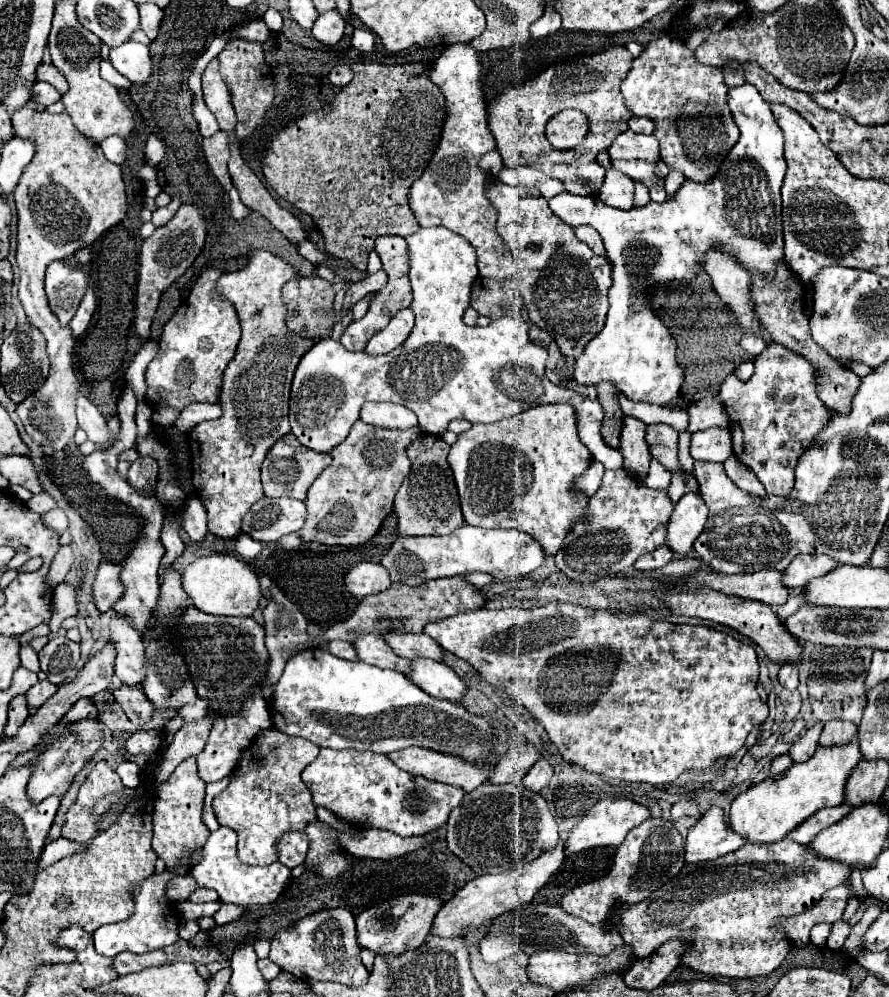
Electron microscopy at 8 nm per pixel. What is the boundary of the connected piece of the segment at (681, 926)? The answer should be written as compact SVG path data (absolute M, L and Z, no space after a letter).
M779 840L779 842L773 842L771 846L755 846L755 842L747 842L745 846L741 846L739 850L727 854L727 856L721 856L717 860L711 860L711 862L701 862L701 864L687 864L683 866L683 870L677 874L677 878L671 878L671 882L665 882L659 890L655 890L649 898L637 902L635 906L629 906L627 910L621 912L621 936L625 940L625 944L629 944L637 958L645 958L649 954L653 954L663 942L671 940L671 938L687 938L691 942L689 950L699 950L699 952L685 952L685 956L681 958L681 964L697 970L697 972L703 972L703 974L711 974L711 976L729 976L729 978L757 978L757 976L767 976L771 974L775 968L779 968L779 964L785 960L785 956L789 954L791 950L791 942L787 940L787 936L783 934L783 928L779 924L775 924L775 920L787 920L795 914L803 914L803 910L809 910L811 906L815 906L815 902L819 902L819 898L823 898L825 890L831 890L839 884L845 884L845 880L849 878L851 874L851 866L843 866L843 862L827 862L827 858L815 858L815 854L807 854L807 846L803 844L797 844L793 840Z

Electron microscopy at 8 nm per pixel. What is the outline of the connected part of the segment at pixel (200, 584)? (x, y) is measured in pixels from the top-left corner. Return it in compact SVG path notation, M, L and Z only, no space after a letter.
M229 554L201 556L183 572L183 590L193 600L193 606L205 614L221 616L251 616L259 606L261 588L255 572L247 562Z

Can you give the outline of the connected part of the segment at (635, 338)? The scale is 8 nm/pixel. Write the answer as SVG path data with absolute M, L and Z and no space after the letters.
M741 84L741 86L733 86L729 88L729 94L727 94L727 104L731 108L731 114L733 118L737 118L737 126L741 130L741 136L739 136L739 142L731 148L729 156L723 160L723 166L719 166L719 174L715 174L715 178L711 178L711 182L691 182L689 178L681 184L681 188L675 192L675 196L667 196L665 202L647 202L647 206L633 206L631 210L617 210L617 208L611 208L607 204L603 204L601 200L597 198L587 198L587 196L575 196L575 194L569 194L569 192L561 192L557 196L553 196L549 200L549 208L567 224L571 226L577 226L577 224L589 224L593 226L601 238L603 238L603 244L605 244L605 250L607 250L607 256L609 260L613 262L613 286L609 290L609 312L607 312L607 322L605 322L605 328L601 330L601 334L597 334L585 348L585 352L575 360L575 380L581 382L581 384L599 384L603 380L607 382L613 382L627 398L631 400L641 400L641 402L649 402L649 404L667 404L671 398L679 396L679 388L681 388L681 382L683 382L683 370L677 366L677 360L675 360L675 338L671 336L671 332L667 330L667 326L663 326L663 322L653 314L649 302L645 302L643 298L639 298L641 292L645 292L647 288L651 286L659 286L661 282L689 282L691 278L695 278L695 274L699 272L699 264L705 262L705 252L711 248L711 246L717 246L719 250L723 252L731 252L739 258L739 262L743 264L743 268L749 272L755 272L755 274L767 274L767 278L773 278L775 274L775 264L779 260L783 260L783 226L781 226L781 184L783 184L783 176L785 176L785 158L783 158L783 132L779 130L771 110L769 110L769 104L763 100L763 96L759 94L759 90L751 84Z

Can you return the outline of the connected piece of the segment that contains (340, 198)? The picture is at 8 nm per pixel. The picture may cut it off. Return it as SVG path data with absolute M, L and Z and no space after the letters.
M355 62L351 64L353 70L353 80L341 88L341 92L335 96L335 100L319 110L307 112L305 116L297 118L295 122L283 126L275 136L271 136L271 140L267 142L267 148L263 150L263 176L269 182L269 186L287 202L295 204L295 208L307 212L313 216L317 228L321 230L323 238L325 238L325 250L335 256L335 258L345 258L349 260L355 268L365 270L367 268L367 252L373 250L375 240L379 236L409 236L415 230L419 230L419 222L413 216L413 210L409 208L407 202L407 194L411 184L425 172L425 168L429 166L431 158L433 158L433 150L437 150L439 140L441 140L441 130L443 130L443 122L445 122L445 114L447 114L447 106L445 106L445 98L443 92L439 90L439 86L435 86L429 78L433 64L431 62L411 62L411 64L377 64L377 62Z

